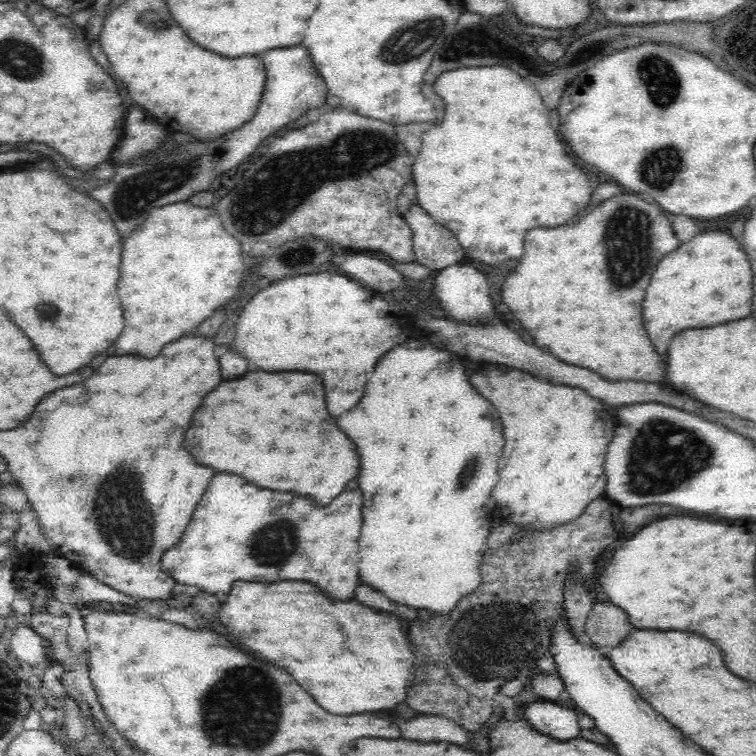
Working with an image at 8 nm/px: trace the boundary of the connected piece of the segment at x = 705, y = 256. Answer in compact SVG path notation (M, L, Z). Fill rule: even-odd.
M726 230L698 234L656 268L644 300L644 326L658 352L666 352L674 334L686 328L716 326L750 316L752 312L752 266Z

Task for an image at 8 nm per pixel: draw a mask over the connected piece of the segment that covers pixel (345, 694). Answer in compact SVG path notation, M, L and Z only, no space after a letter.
M234 582L232 590L228 594L228 600L222 604L220 608L220 622L252 652L266 656L270 662L274 662L276 666L284 668L286 672L290 672L298 684L314 696L314 700L328 710L330 714L362 714L362 712L376 712L382 708L392 708L396 704L400 704L408 692L408 682L414 674L414 654L410 652L410 646L406 642L406 636L400 630L400 622L396 616L392 614L378 614L358 602L340 602L334 600L332 596L328 596L324 590L320 590L318 586L310 584L310 582L274 582L274 584L256 584L256 582Z

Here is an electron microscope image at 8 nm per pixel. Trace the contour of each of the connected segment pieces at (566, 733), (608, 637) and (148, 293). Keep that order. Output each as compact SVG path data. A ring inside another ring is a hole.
M544 700L532 702L530 706L524 706L524 710L522 706L518 708L521 710L521 717L540 734L559 739L560 742L581 738L580 732L583 728L578 725L577 710L573 711L555 702Z
M609 602L594 603L585 624L585 634L599 648L616 648L632 630L622 609Z
M188 202L152 210L148 218L124 240L122 276L118 282L118 296L124 306L124 330L112 344L116 352L106 354L144 354L144 358L154 358L164 344L196 328L212 314L214 308L230 300L238 290L242 276L242 248L238 240L224 230L214 210L198 208Z

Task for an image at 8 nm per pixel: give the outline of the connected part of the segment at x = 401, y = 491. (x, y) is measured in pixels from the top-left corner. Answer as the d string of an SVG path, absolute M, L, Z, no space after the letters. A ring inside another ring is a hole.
M410 338L404 342L404 346L396 346L396 350L388 350L380 362L376 362L376 370L372 370L372 376L368 378L368 386L364 388L364 398L348 410L348 414L342 414L336 422L338 426L352 438L352 442L358 448L360 454L360 488L364 494L364 526L362 526L362 538L360 538L360 578L366 584L372 584L376 590L384 592L390 600L412 606L412 608L430 608L432 612L446 612L452 606L456 606L460 600L472 594L480 582L478 571L487 548L488 536L491 528L487 526L488 510L491 502L491 494L499 478L498 458L502 452L484 452L484 450L502 450L504 448L504 426L500 426L500 414L496 414L496 406L482 398L476 388L468 382L468 376L464 372L464 366L446 350L438 350L432 344L428 344L426 338Z

